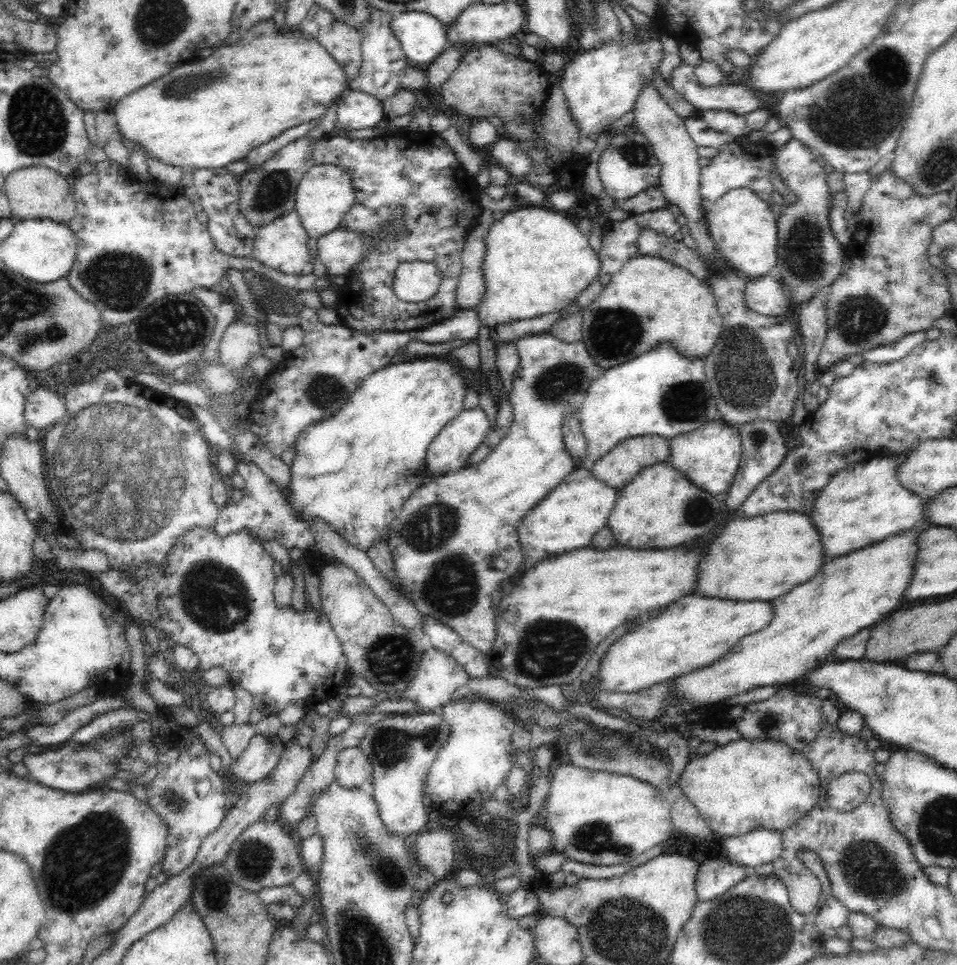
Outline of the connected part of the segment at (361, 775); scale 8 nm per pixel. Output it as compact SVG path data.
M360 747L343 748L337 756L337 761L334 767L336 780L345 789L360 787L360 789L371 790L371 764L368 757L360 750Z

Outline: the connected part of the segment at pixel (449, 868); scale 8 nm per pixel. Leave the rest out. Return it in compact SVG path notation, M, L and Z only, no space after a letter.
M442 825L438 832L423 831L418 834L415 845L419 866L426 867L437 881L455 874L454 839L446 825Z

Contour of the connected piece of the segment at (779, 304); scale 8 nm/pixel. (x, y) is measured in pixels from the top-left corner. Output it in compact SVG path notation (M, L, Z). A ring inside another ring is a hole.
M772 274L756 277L748 281L744 288L746 307L764 316L785 315L790 308L788 299L782 279Z

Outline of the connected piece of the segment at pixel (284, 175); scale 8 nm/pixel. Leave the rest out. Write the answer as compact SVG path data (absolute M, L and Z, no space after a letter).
M305 137L298 138L298 140L286 144L266 162L246 170L239 177L239 208L241 214L248 219L250 224L261 227L295 209L298 182L314 165L312 147L315 142L315 140L309 140Z

